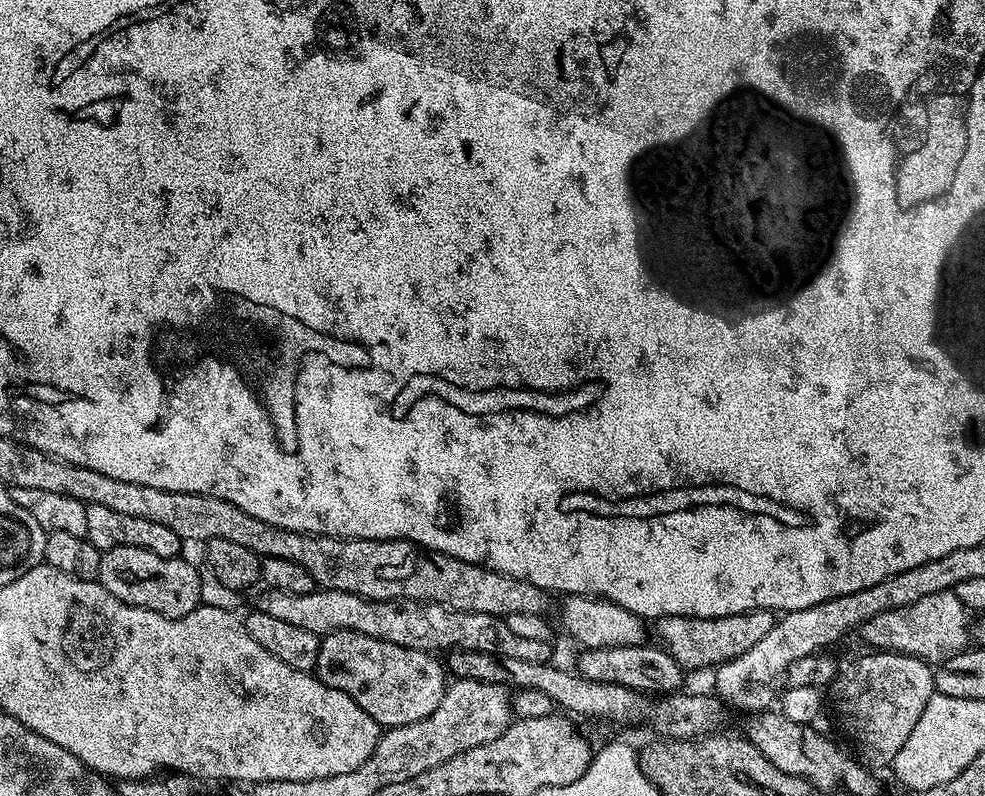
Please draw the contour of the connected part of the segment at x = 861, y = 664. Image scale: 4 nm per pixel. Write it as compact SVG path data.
M872 650L867 654L837 675L830 693L841 722L860 747L859 759L869 769L887 769L894 762L894 754L910 738L918 718L922 718L926 702L936 692L936 673L928 661L900 650Z

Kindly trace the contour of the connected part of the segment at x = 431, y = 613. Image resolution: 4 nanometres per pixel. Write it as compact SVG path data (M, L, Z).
M264 590L258 608L274 618L282 618L282 622L290 622L290 626L302 626L302 630L310 630L321 638L327 637L327 632L356 632L357 637L369 636L433 654L439 653L439 648L444 648L457 652L478 650L482 654L498 654L539 664L549 663L553 659L547 639L521 638L510 630L507 619L454 610L421 600L367 600L358 594L338 590L315 590L306 594Z

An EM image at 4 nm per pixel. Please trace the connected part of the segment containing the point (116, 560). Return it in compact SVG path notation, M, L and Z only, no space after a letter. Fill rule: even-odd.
M138 546L109 548L100 558L101 584L114 598L139 608L149 608L170 619L182 618L201 607L200 573L197 566L187 564L184 558L158 558L150 550Z

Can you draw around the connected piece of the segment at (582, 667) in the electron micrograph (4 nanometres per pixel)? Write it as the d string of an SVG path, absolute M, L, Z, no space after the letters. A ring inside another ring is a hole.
M645 642L613 648L586 648L579 653L581 656L577 658L574 668L579 676L588 678L590 682L610 682L632 688L641 694L671 694L681 691L683 684L680 683L686 676L685 669L662 646L653 644Z

